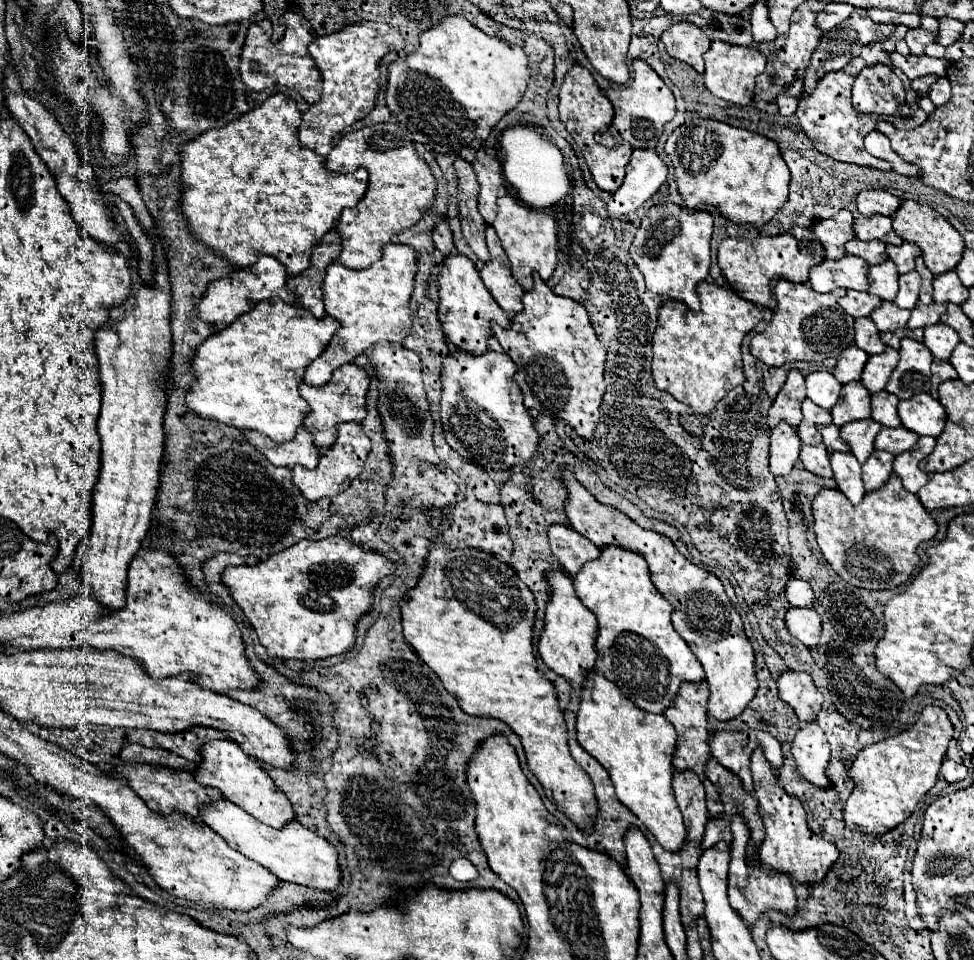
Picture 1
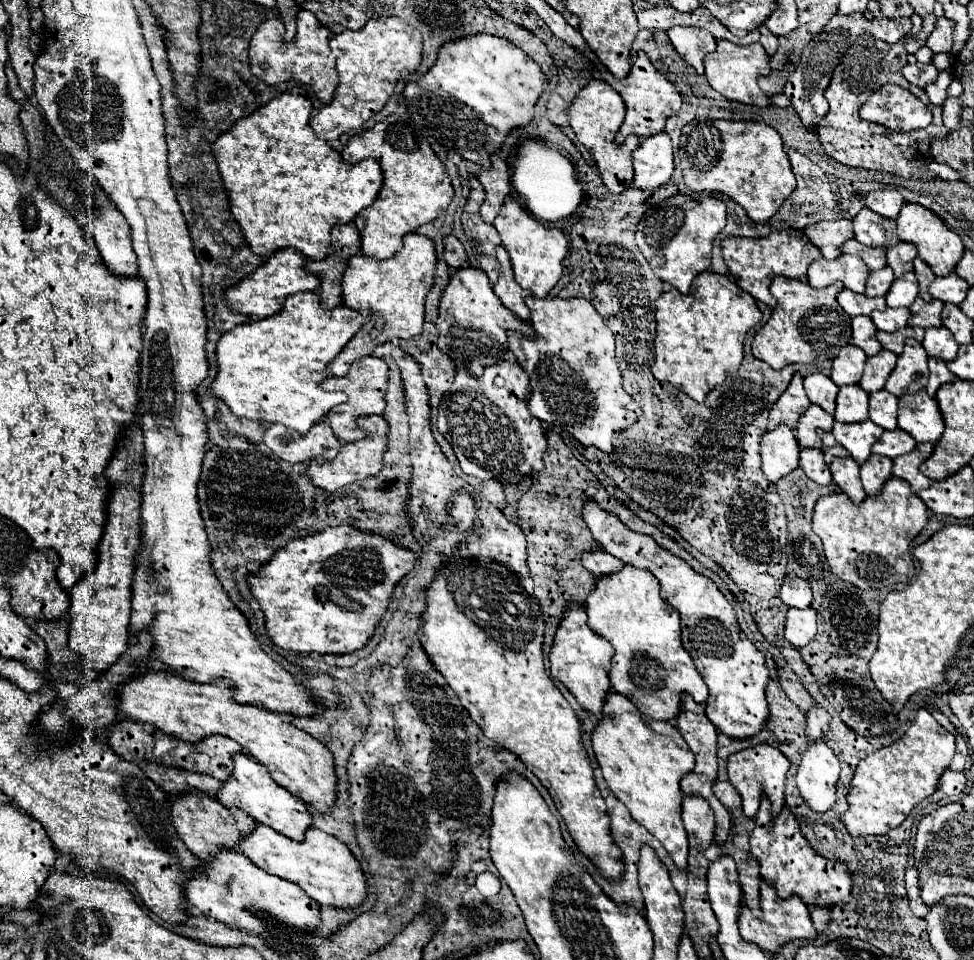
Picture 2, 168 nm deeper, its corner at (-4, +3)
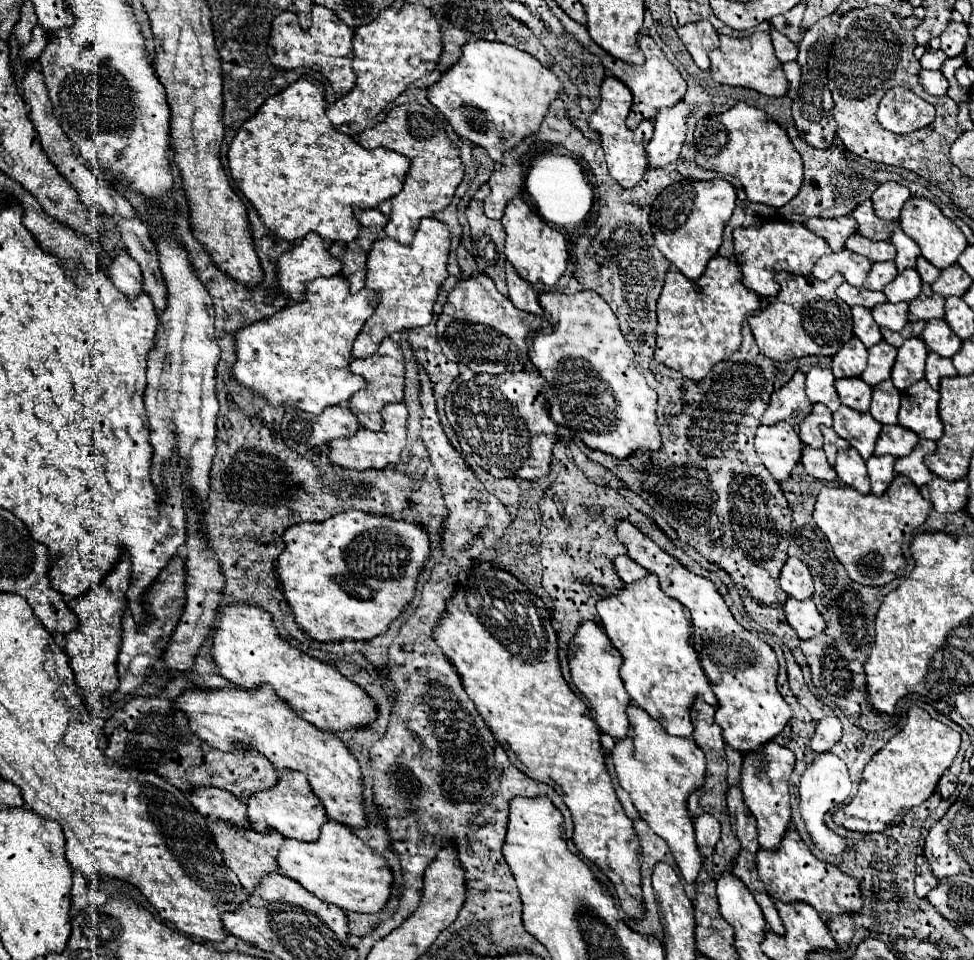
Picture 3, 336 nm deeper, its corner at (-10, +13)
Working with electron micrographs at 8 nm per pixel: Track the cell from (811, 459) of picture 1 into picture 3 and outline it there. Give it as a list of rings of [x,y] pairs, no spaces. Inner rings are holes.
[[[804,446],[802,450],[802,464],[804,464],[804,470],[810,472],[810,476],[814,478],[820,478],[820,480],[836,480],[836,470],[828,464],[826,460],[826,454],[822,448],[810,448],[810,446]]]

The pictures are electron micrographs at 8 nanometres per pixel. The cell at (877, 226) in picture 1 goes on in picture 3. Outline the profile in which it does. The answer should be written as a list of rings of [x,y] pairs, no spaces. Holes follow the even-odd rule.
[[[872,200],[860,204],[852,216],[858,220],[858,232],[870,240],[890,240],[894,228],[898,226],[896,220],[884,220],[876,214]]]

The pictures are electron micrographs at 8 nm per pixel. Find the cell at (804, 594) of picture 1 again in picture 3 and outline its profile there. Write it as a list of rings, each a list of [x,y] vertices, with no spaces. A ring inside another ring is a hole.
[[[798,558],[786,560],[778,582],[780,582],[780,588],[796,600],[806,600],[806,598],[812,598],[812,594],[814,594],[812,576]]]

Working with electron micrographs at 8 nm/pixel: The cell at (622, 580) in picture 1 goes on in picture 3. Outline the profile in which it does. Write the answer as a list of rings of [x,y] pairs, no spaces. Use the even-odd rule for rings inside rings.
[[[656,574],[624,584],[618,592],[602,598],[596,608],[606,636],[624,658],[620,676],[630,698],[656,718],[668,734],[690,736],[694,728],[688,712],[694,698],[702,696],[712,706],[718,702],[692,646],[692,622],[688,610],[680,602],[662,594]]]

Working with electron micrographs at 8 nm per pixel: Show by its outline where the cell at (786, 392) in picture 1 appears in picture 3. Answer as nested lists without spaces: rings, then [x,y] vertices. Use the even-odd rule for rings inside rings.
[[[796,370],[792,380],[772,394],[770,406],[762,416],[762,424],[772,426],[776,422],[786,420],[792,426],[798,426],[810,410],[812,410],[812,402],[808,400],[804,390],[804,372]]]

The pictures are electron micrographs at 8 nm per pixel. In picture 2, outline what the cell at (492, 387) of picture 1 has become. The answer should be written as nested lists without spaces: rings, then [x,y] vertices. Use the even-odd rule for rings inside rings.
[[[500,360],[498,364],[486,368],[482,376],[472,376],[464,368],[456,372],[452,388],[444,394],[444,400],[440,402],[436,426],[440,434],[452,444],[464,474],[476,476],[482,482],[498,480],[500,484],[518,484],[524,476],[532,476],[544,470],[542,454],[546,452],[546,434],[542,422],[530,414],[528,398],[530,398],[530,380],[528,374],[520,368],[520,364]],[[496,378],[502,378],[504,384],[496,386],[494,384]]]

